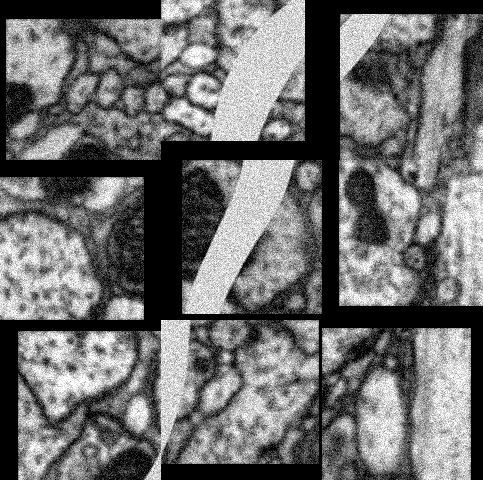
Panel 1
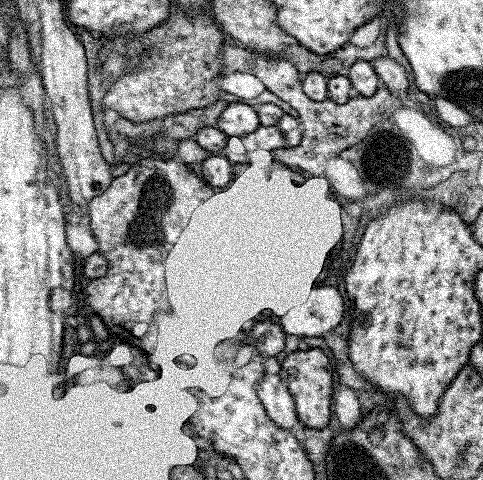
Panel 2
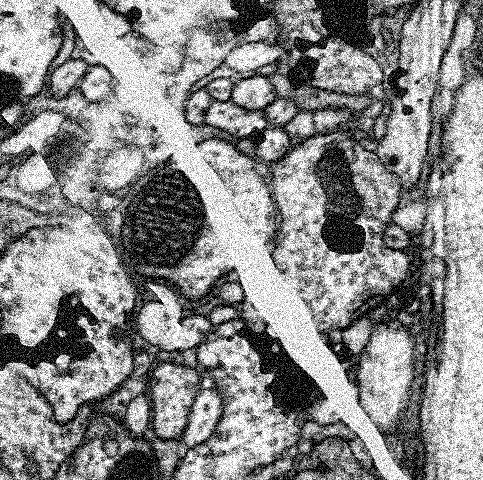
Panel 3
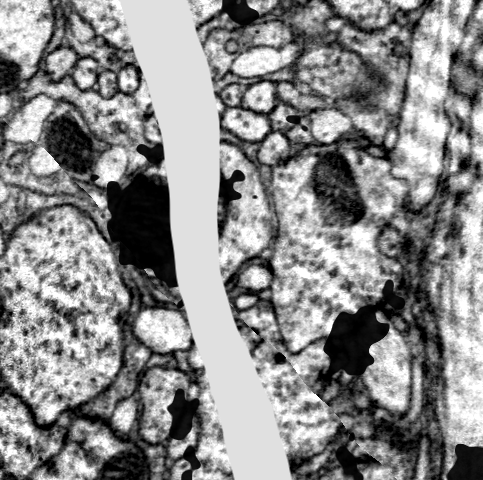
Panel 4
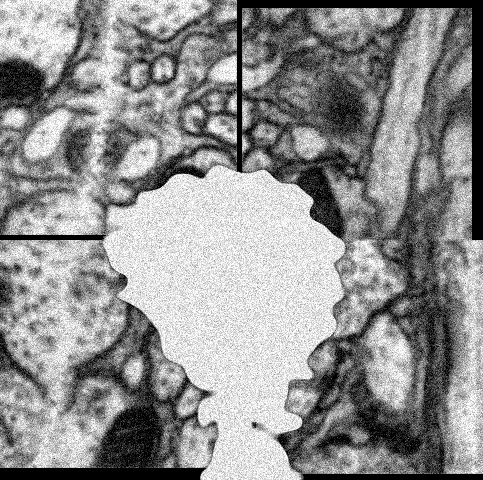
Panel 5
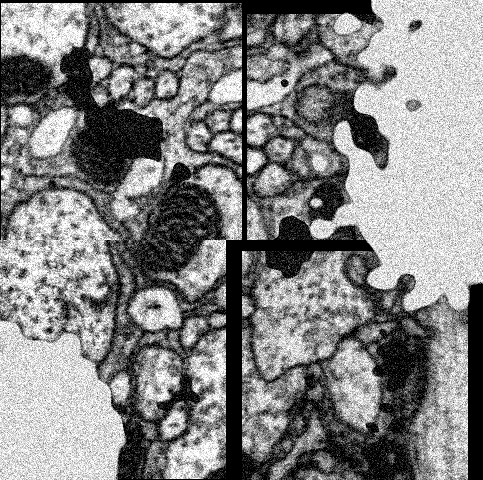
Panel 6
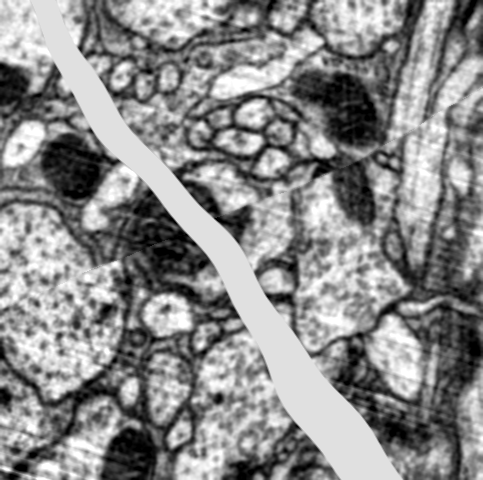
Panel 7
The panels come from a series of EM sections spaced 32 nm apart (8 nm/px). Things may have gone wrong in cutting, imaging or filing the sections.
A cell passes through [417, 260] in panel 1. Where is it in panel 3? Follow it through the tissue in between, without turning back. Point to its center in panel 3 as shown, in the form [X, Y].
[396, 238]

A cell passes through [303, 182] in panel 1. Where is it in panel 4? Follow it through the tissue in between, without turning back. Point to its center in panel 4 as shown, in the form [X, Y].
[274, 149]

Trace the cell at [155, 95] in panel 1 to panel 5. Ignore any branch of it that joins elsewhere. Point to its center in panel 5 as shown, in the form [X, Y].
[163, 68]

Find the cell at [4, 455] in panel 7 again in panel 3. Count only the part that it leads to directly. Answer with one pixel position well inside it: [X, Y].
[26, 445]

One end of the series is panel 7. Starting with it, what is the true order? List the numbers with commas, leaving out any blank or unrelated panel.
7, 6, 5, 4, 3, 2, 1

